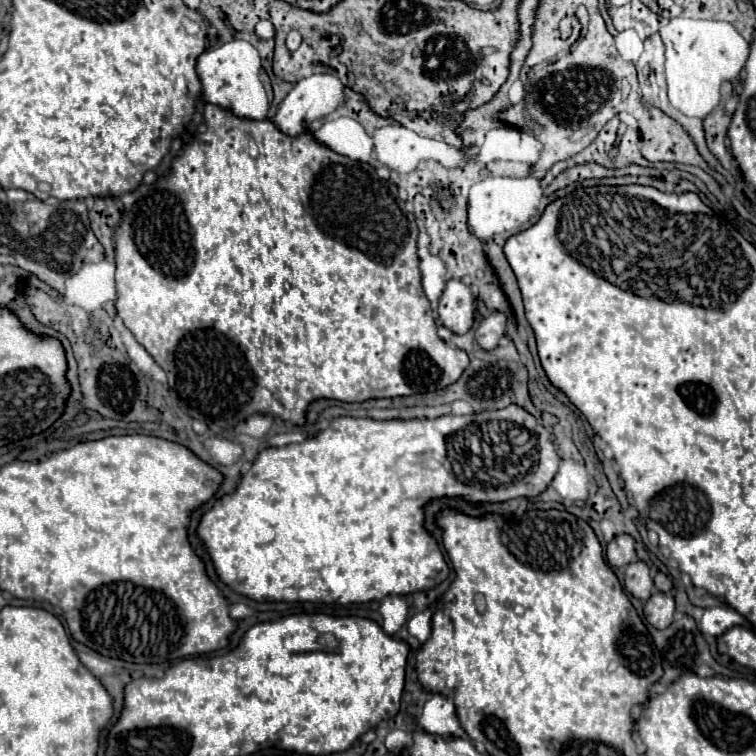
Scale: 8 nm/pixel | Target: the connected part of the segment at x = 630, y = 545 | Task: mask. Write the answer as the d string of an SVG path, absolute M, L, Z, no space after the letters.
M619 534L607 544L607 562L611 566L627 566L637 560L635 540L629 534Z

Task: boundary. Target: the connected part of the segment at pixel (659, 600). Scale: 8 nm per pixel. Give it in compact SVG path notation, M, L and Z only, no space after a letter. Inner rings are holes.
M655 592L643 608L643 614L647 618L647 622L655 628L667 628L673 622L673 614L675 614L675 600L673 596L667 596L663 592Z

